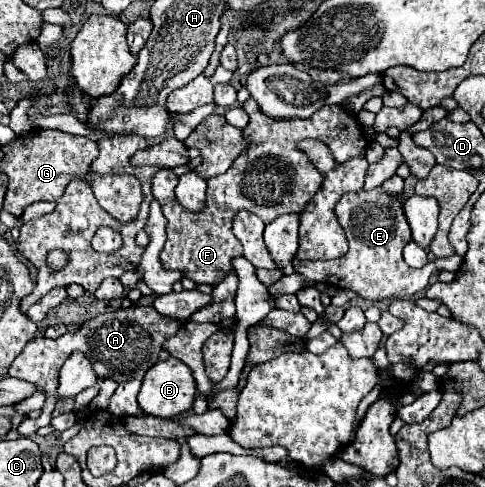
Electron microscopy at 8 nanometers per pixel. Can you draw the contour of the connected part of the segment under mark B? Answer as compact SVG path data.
M169 357L167 361L155 363L145 373L137 401L139 401L139 407L147 415L155 415L155 417L163 417L163 419L173 419L175 415L181 415L181 413L185 413L185 411L189 411L193 407L195 395L197 395L197 387L195 387L195 379L193 379L189 367L185 363L181 363L179 359Z

